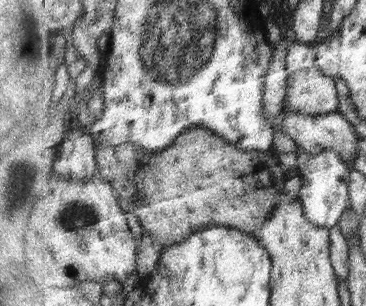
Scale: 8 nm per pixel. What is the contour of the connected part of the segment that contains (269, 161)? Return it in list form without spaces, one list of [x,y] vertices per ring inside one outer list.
[[[192,127],[177,138],[177,145],[161,155],[153,155],[134,143],[102,147],[95,153],[98,175],[119,188],[120,204],[127,212],[134,213],[147,234],[167,247],[183,243],[197,229],[211,225],[233,227],[253,234],[280,205],[280,195],[287,183],[287,169],[269,151],[245,151],[228,139],[203,127]]]

